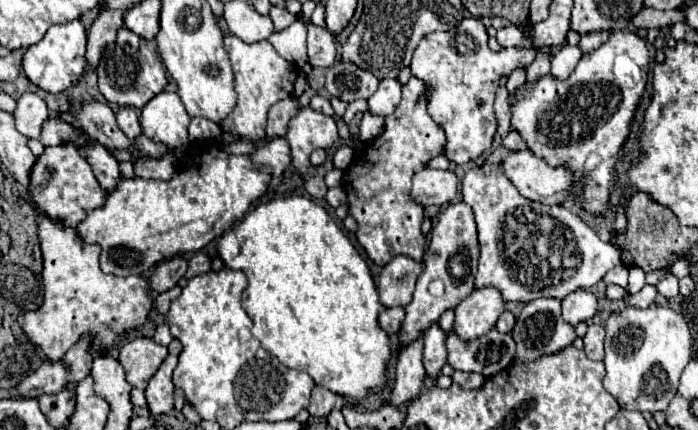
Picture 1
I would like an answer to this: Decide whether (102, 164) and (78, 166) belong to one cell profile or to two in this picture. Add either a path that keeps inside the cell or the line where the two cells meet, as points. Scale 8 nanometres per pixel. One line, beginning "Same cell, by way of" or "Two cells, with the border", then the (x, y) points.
Two cells, with the border (79, 147), (80, 153), (84, 157), (87, 157), (89, 164), (92, 166), (95, 178), (97, 178), (99, 184), (106, 191), (108, 191)

